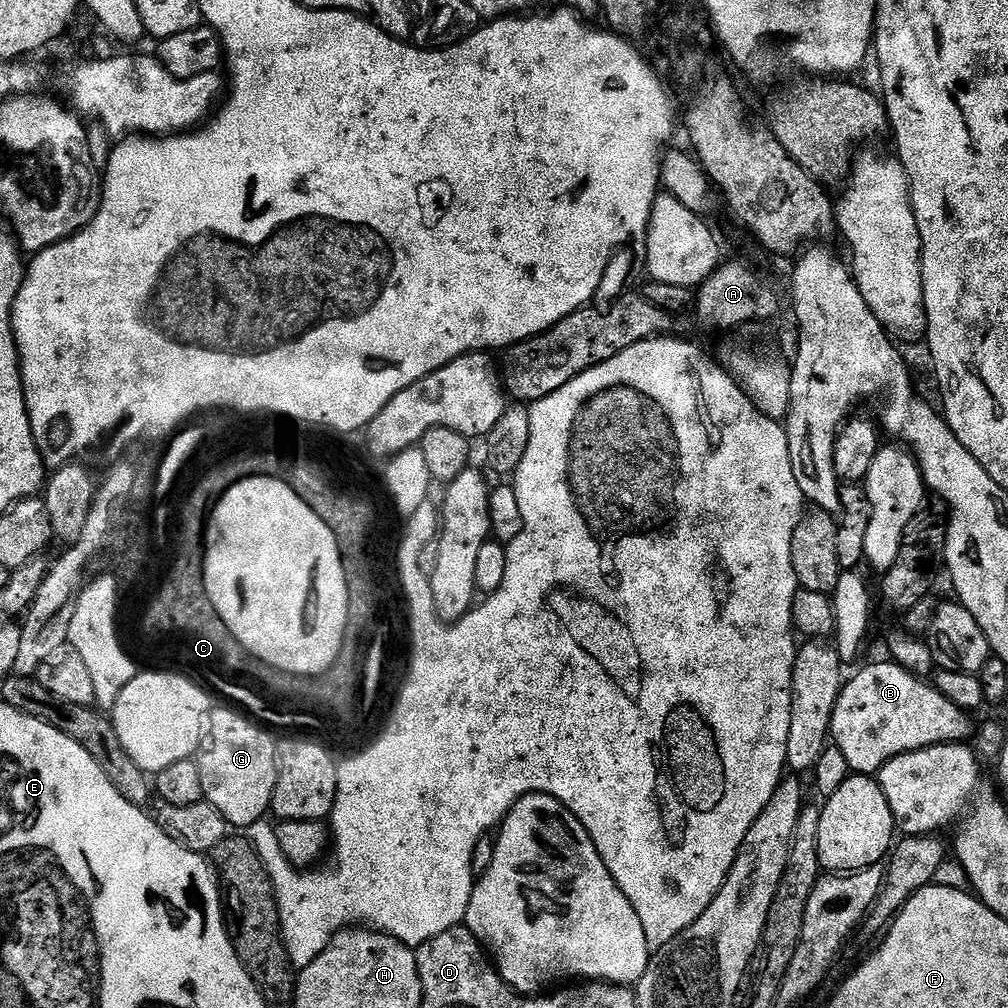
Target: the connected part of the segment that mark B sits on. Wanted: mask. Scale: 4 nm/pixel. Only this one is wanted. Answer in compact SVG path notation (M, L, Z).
M887 663L868 664L853 680L851 677L840 689L840 697L832 715L831 743L838 750L842 750L849 769L862 776L879 773L886 761L898 758L907 752L917 752L939 744L959 744L967 741L974 732L974 724L968 721L971 720L969 713L954 706L954 702L942 698L942 694L935 686L898 663Z

